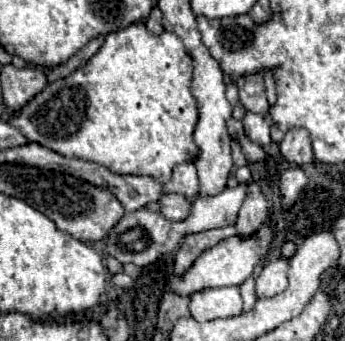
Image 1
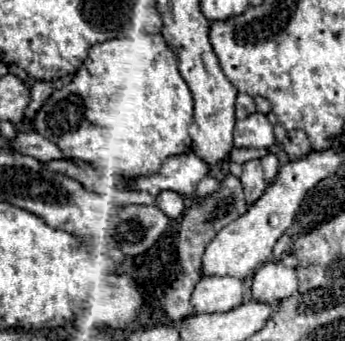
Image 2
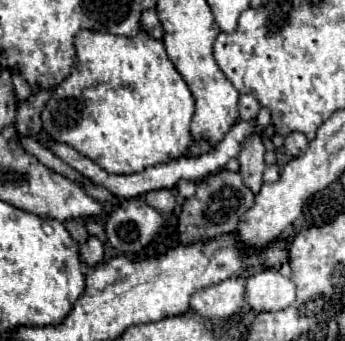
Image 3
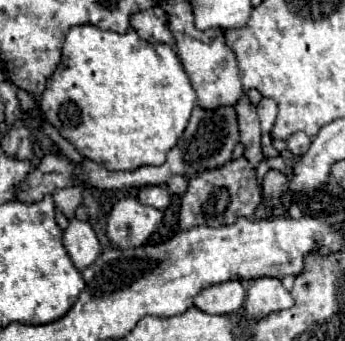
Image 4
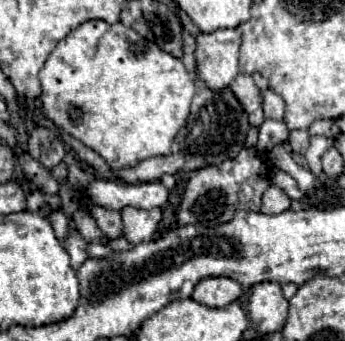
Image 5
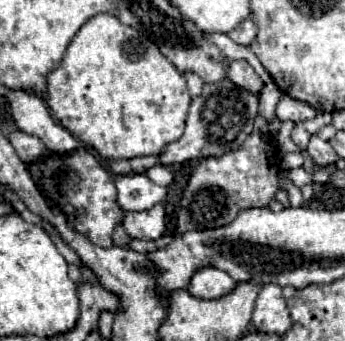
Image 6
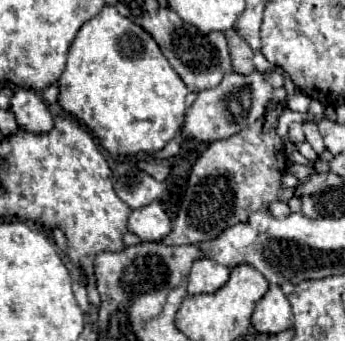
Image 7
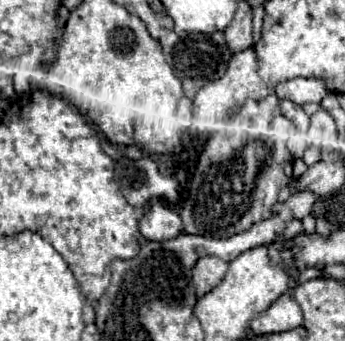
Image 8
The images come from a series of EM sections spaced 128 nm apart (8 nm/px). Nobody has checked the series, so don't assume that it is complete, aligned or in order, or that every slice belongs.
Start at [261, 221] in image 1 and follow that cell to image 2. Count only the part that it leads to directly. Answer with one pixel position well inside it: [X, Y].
[252, 180]

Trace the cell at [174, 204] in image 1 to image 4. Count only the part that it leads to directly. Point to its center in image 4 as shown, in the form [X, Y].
[157, 196]

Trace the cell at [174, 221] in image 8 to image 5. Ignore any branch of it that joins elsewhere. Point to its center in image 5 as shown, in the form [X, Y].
[139, 225]

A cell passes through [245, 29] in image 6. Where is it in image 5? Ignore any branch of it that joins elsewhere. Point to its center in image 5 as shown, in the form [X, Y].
[218, 54]

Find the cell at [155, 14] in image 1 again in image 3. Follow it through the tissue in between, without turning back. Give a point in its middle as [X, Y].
[149, 20]

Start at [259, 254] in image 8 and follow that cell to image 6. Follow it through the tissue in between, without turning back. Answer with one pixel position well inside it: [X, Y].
[196, 332]

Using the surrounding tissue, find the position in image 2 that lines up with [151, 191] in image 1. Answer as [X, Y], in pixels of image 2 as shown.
[151, 188]

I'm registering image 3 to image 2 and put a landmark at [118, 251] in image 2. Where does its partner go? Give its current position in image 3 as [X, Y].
[118, 254]

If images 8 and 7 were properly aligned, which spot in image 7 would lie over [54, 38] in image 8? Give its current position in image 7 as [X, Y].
[58, 39]

